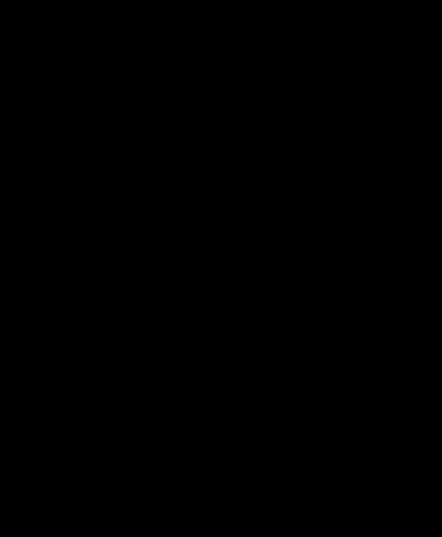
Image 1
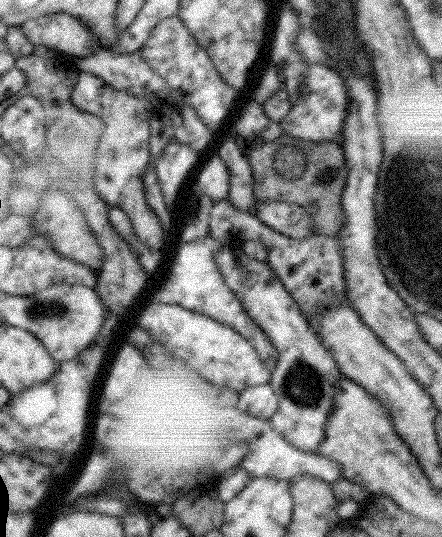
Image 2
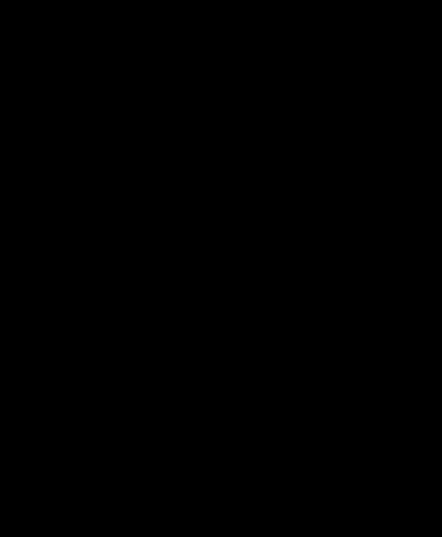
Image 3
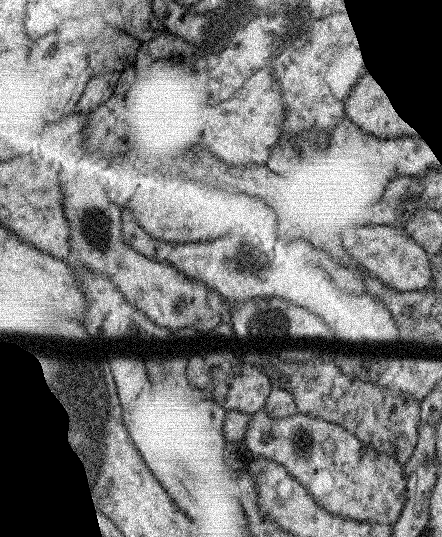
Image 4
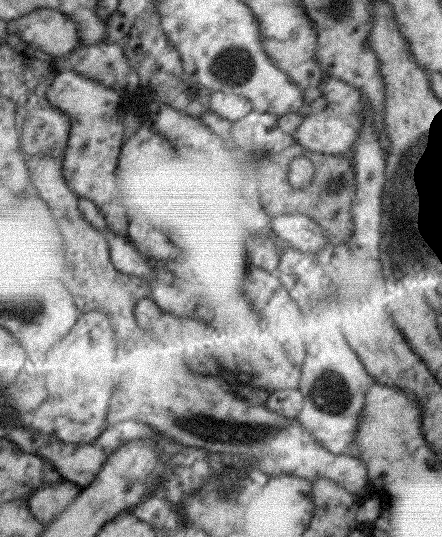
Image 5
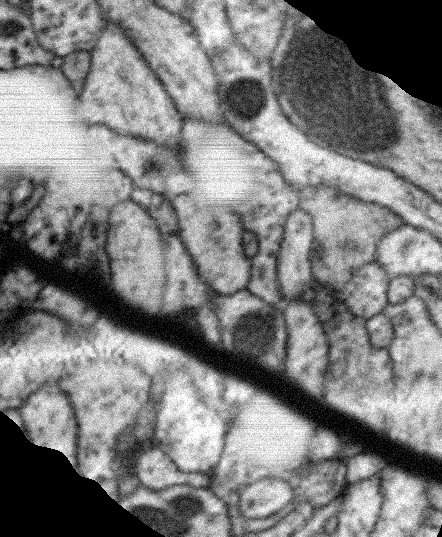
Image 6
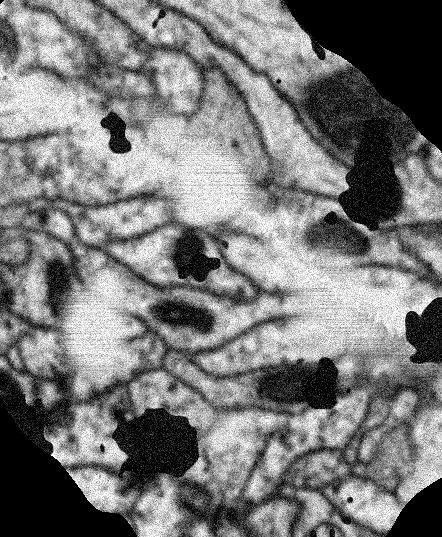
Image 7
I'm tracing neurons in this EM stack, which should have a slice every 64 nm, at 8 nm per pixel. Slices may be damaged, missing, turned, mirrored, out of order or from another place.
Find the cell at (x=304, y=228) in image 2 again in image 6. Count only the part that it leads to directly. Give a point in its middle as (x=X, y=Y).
(x=294, y=276)

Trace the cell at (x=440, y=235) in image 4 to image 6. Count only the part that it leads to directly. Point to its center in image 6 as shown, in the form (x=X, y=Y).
(x=154, y=468)

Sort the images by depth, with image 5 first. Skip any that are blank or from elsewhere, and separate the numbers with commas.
5, 2, 4, 6, 7

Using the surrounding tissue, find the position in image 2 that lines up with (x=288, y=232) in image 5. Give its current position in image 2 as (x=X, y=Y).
(x=282, y=222)

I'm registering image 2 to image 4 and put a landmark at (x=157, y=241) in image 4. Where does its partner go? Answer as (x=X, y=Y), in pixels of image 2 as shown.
(x=246, y=340)

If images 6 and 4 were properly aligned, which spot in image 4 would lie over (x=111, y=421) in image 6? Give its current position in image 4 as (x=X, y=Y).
(x=382, y=175)

